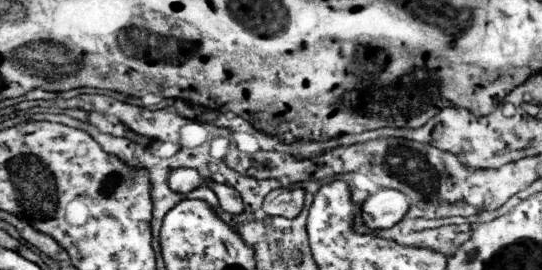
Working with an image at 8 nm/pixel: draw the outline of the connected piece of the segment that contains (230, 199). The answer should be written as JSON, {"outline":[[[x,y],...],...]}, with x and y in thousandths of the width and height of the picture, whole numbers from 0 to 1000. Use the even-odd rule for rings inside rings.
{"outline":[[[386,674],[386,689],[400,719],[408,778],[415,778],[423,793],[445,793],[448,785],[448,748],[445,748],[445,726],[434,696],[415,689],[415,681],[400,681],[400,674]]]}

